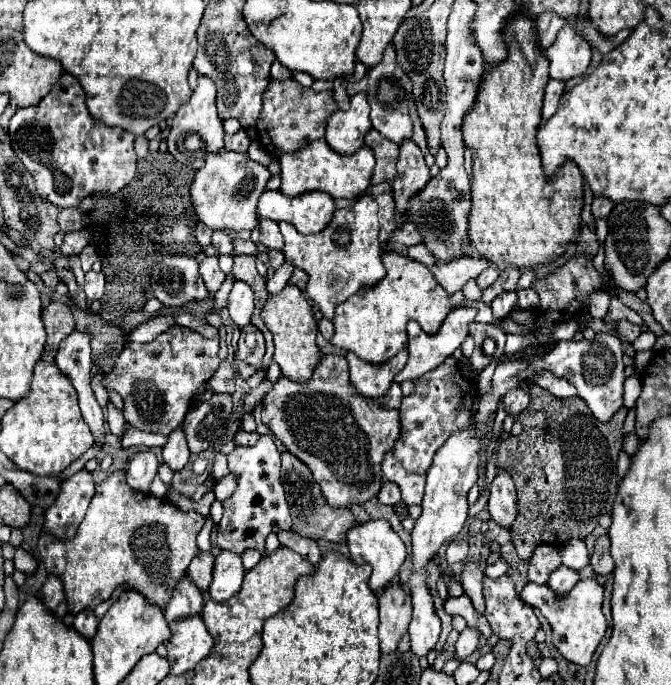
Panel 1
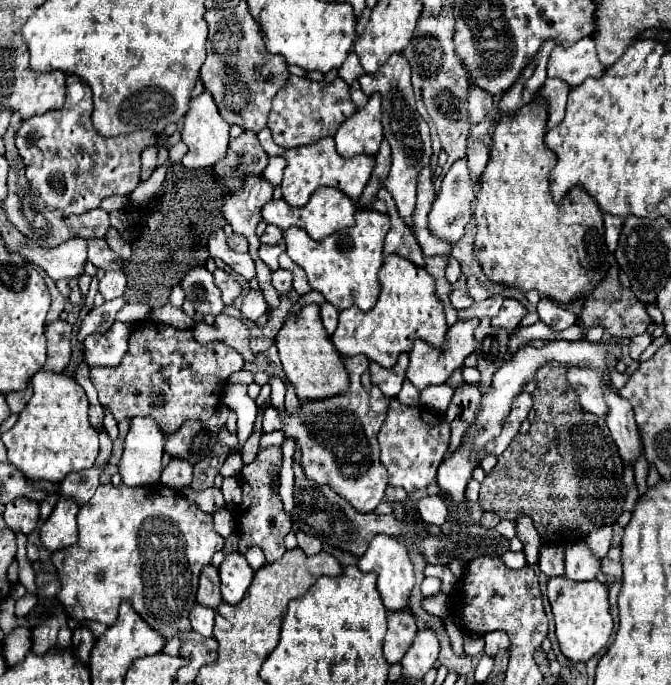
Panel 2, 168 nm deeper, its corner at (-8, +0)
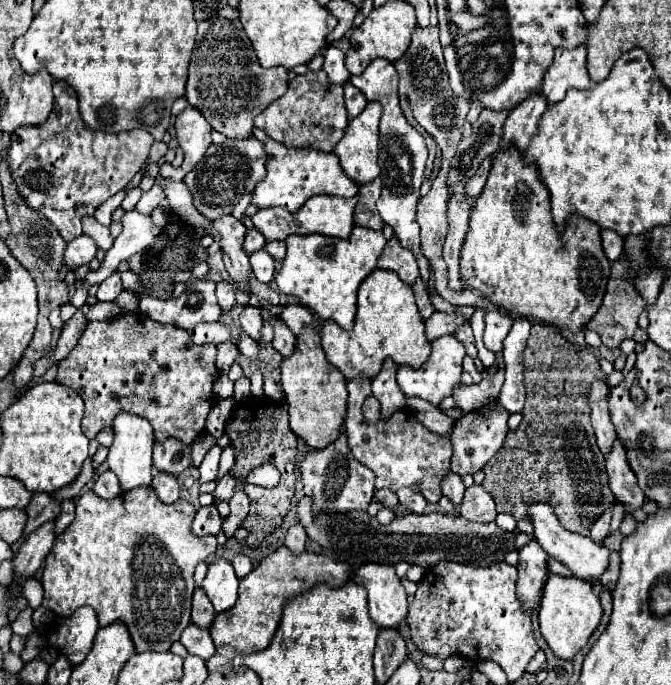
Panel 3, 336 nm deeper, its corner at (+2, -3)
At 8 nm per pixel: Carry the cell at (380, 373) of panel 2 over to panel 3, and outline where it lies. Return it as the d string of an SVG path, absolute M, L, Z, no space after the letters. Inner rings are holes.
M388 358L384 360L380 374L372 380L372 396L380 402L382 418L390 418L394 412L406 410L406 396L396 382L396 370L398 366Z

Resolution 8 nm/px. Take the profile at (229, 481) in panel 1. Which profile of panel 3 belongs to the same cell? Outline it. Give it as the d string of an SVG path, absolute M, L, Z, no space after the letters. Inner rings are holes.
M214 504L204 506L196 512L196 518L192 522L192 534L196 534L196 536L206 536L206 534L218 536L220 530L222 530L222 518L220 518Z

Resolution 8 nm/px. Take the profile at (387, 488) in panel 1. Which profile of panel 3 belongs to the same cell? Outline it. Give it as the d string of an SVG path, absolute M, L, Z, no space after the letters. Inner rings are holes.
M376 490L376 498L378 498L378 502L382 504L382 506L386 506L386 508L394 508L396 504L398 504L398 498L396 498L396 494L392 492L392 490Z

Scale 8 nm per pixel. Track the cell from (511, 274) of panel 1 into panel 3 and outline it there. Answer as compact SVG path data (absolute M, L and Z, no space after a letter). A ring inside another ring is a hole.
M434 312L428 320L426 320L426 338L432 342L440 336L446 334L454 334L454 330L458 328L456 324L458 314L446 314L446 312Z

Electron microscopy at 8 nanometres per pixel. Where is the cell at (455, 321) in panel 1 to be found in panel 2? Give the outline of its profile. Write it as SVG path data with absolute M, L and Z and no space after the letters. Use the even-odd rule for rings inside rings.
M468 319L468 321L456 321L448 333L446 333L446 341L442 347L432 347L430 343L416 339L414 341L414 349L410 351L410 365L406 371L406 377L414 383L416 389L424 389L428 385L442 385L446 383L446 379L452 375L452 371L456 367L462 367L464 359L474 353L476 349L476 341L474 341L474 329L478 327L480 319Z

